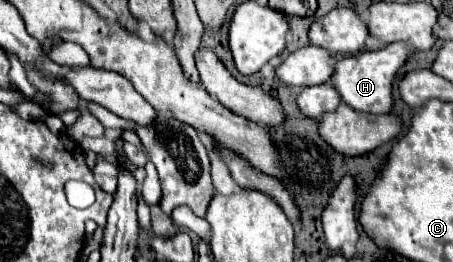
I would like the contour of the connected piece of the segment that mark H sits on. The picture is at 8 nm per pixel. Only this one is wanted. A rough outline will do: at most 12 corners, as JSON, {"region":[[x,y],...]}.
{"region":[[408,44],[334,60],[332,88],[364,114],[388,114]]}

